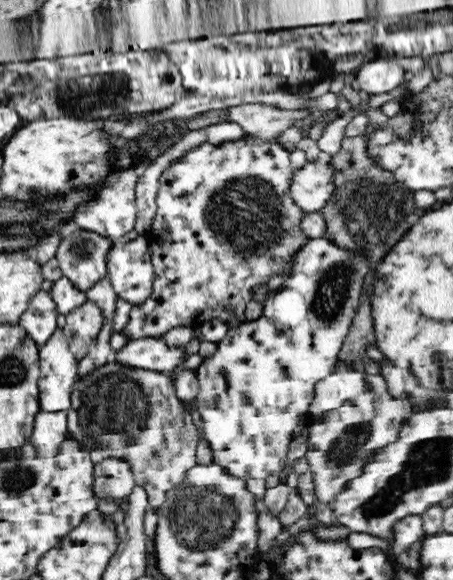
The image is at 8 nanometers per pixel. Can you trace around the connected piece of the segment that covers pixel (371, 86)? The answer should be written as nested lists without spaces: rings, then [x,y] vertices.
[[[382,58],[364,63],[353,74],[361,90],[372,94],[384,94],[394,90],[404,80],[404,68],[395,58]]]

